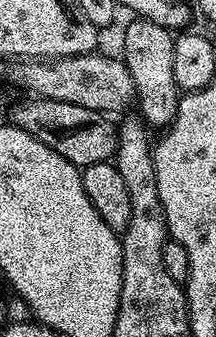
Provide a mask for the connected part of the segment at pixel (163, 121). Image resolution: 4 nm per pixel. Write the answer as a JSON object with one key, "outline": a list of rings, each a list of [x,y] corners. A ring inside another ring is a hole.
{"outline":[[[131,19],[123,29],[121,60],[127,64],[129,75],[133,75],[138,112],[144,122],[151,127],[170,126],[179,106],[181,90],[179,84],[173,79],[174,42],[172,30],[142,19]]]}

